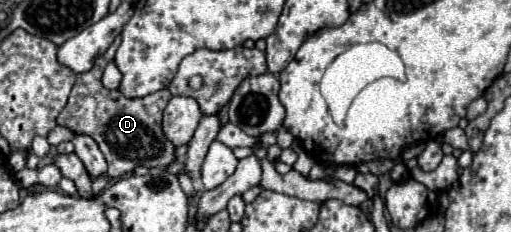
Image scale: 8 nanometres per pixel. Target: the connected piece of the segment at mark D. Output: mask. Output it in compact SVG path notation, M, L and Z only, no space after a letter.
M117 45L109 47L91 67L87 73L79 73L77 81L71 89L69 101L65 109L59 113L57 123L63 127L69 127L73 133L89 135L97 141L101 153L107 159L109 165L109 177L119 179L125 173L131 173L135 167L167 167L175 163L175 145L165 137L161 129L161 117L163 109L171 99L169 89L155 91L141 99L127 99L119 91L111 91L103 87L101 75L105 65L115 57Z

